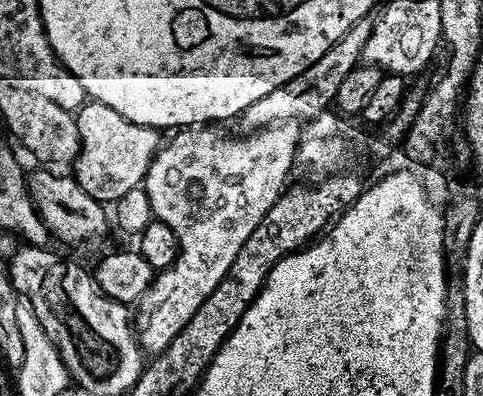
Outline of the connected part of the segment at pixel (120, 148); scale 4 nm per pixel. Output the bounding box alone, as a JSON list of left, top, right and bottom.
[72,101,164,204]

